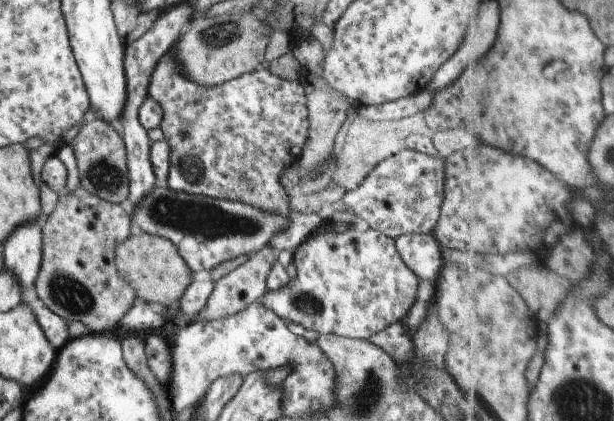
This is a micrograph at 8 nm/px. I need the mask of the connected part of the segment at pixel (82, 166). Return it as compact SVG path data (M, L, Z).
M97 117L87 122L72 141L80 183L88 193L92 193L105 201L125 205L129 197L129 173L125 142L117 129Z

